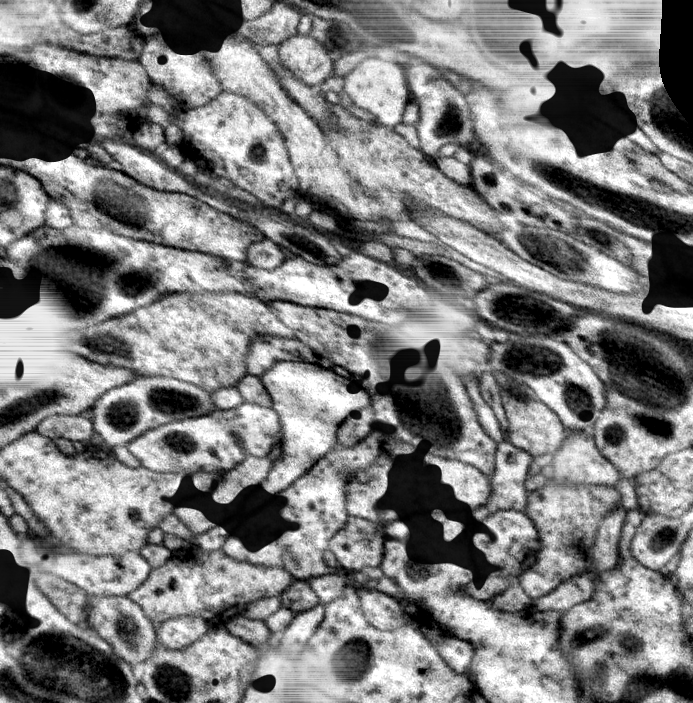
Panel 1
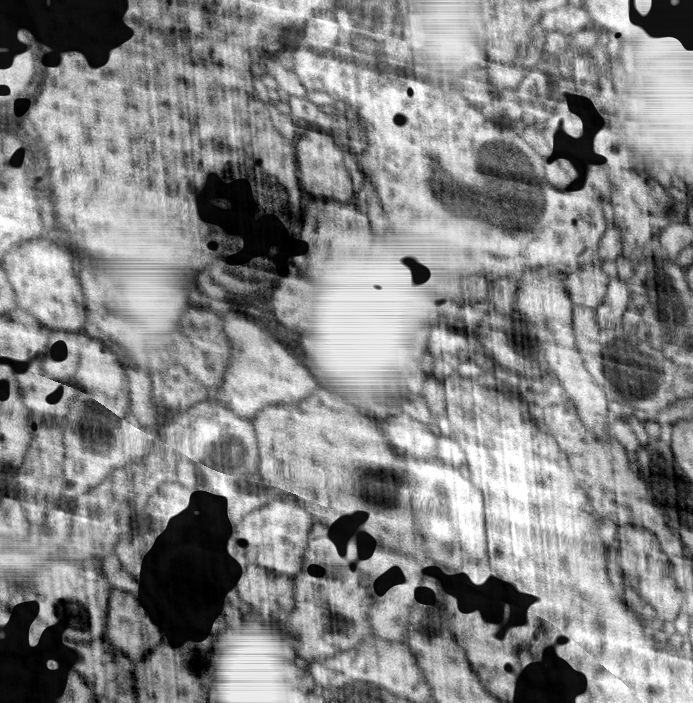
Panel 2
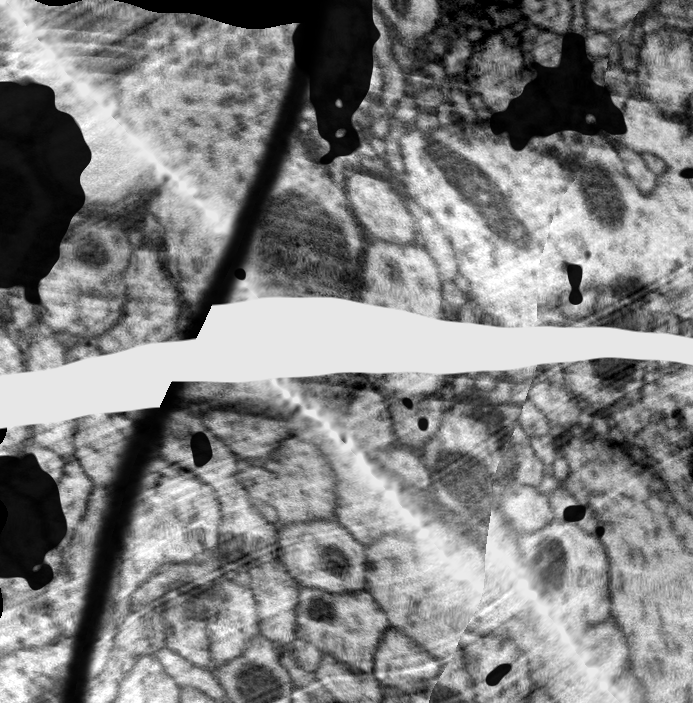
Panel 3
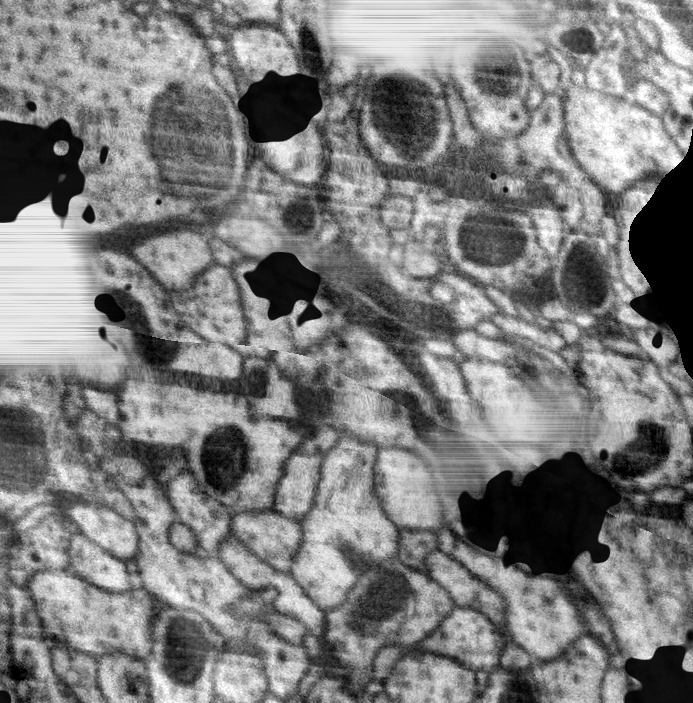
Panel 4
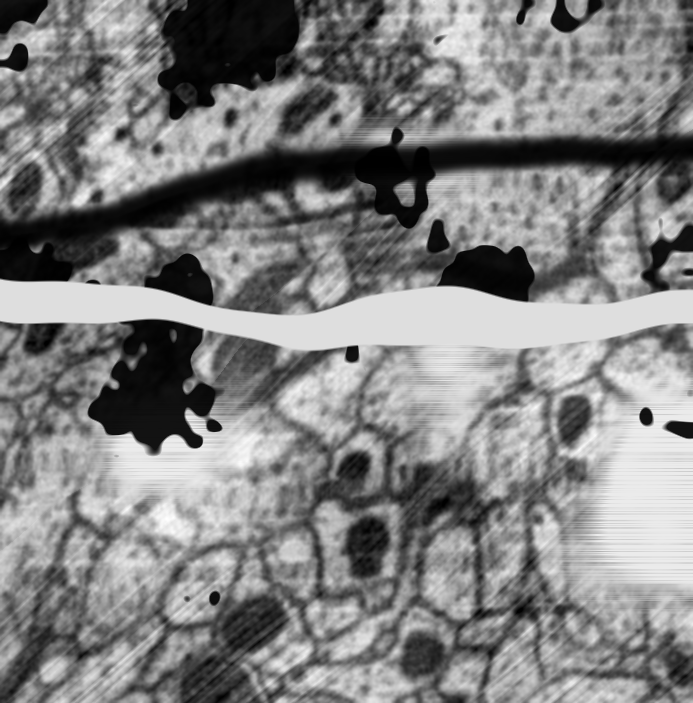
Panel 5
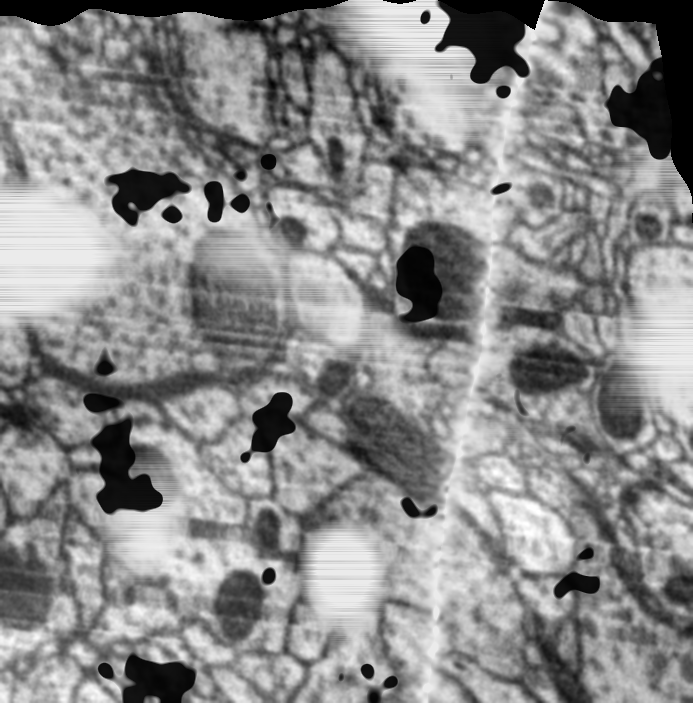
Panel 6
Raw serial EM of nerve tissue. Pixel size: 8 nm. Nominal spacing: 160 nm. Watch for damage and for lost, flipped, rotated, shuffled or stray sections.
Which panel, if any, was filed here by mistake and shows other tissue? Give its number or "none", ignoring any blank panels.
1

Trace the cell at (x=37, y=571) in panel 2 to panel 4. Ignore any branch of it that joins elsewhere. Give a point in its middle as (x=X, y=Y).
(x=92, y=564)

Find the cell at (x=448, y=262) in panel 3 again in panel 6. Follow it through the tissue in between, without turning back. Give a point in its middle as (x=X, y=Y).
(x=365, y=234)

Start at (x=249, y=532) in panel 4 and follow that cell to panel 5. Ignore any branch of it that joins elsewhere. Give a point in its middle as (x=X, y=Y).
(x=324, y=616)

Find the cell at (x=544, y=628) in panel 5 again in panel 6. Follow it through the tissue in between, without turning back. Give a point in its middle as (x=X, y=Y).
(x=55, y=679)

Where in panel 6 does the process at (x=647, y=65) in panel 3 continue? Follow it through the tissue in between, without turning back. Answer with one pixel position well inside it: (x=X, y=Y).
(x=573, y=71)

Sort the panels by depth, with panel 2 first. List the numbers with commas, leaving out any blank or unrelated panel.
2, 3, 5, 6, 4

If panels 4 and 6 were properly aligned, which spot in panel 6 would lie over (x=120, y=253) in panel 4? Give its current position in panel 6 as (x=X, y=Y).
(x=157, y=411)

